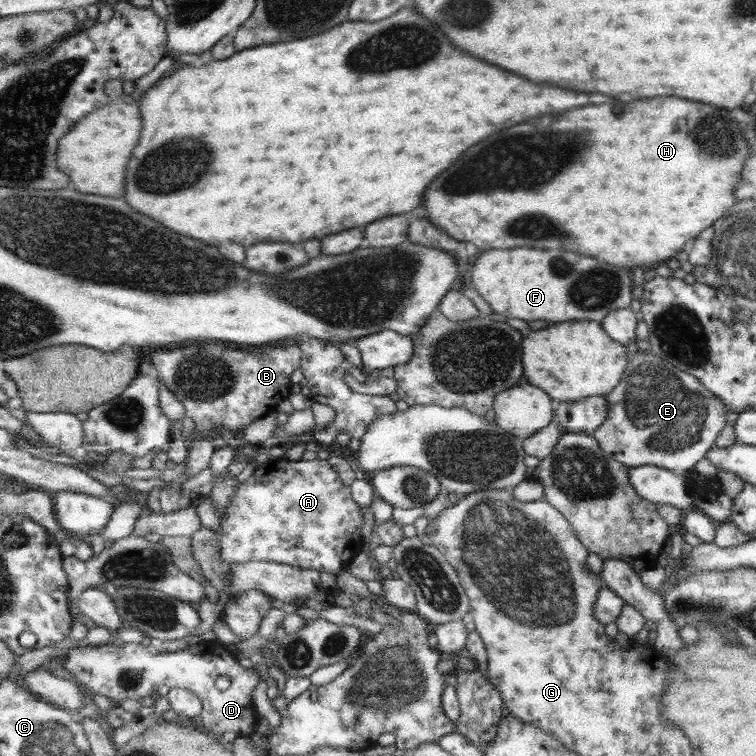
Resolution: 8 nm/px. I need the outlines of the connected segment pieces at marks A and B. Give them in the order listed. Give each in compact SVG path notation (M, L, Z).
M281 455L258 465L244 482L238 483L226 512L221 511L221 558L227 566L245 562L265 561L290 564L294 567L322 571L324 575L339 576L351 561L363 553L363 514L350 486L343 483L328 460L298 460L292 462Z
M185 342L173 350L153 353L150 362L159 380L175 392L185 404L186 416L193 420L195 429L203 438L215 426L223 426L227 436L237 434L258 418L275 411L281 400L291 396L291 376L295 374L295 370L300 369L302 351L298 346L289 346L287 342L279 345L255 346L253 350L249 350L247 346L231 348L221 342Z

